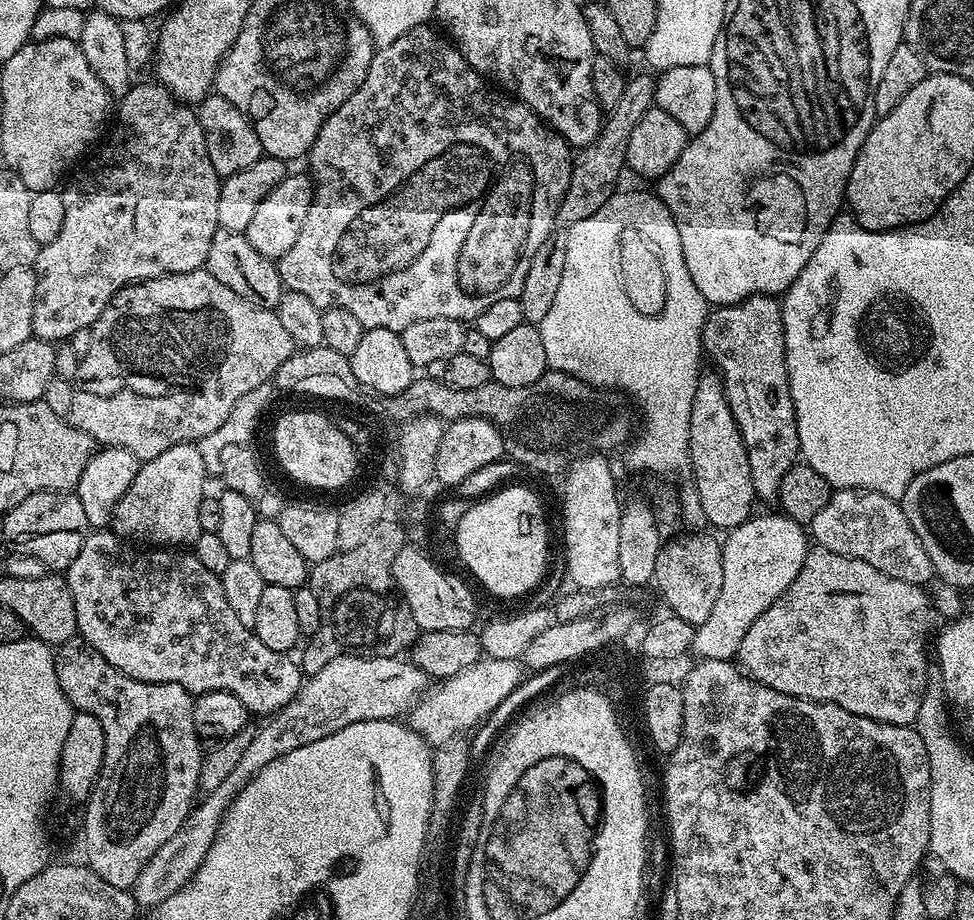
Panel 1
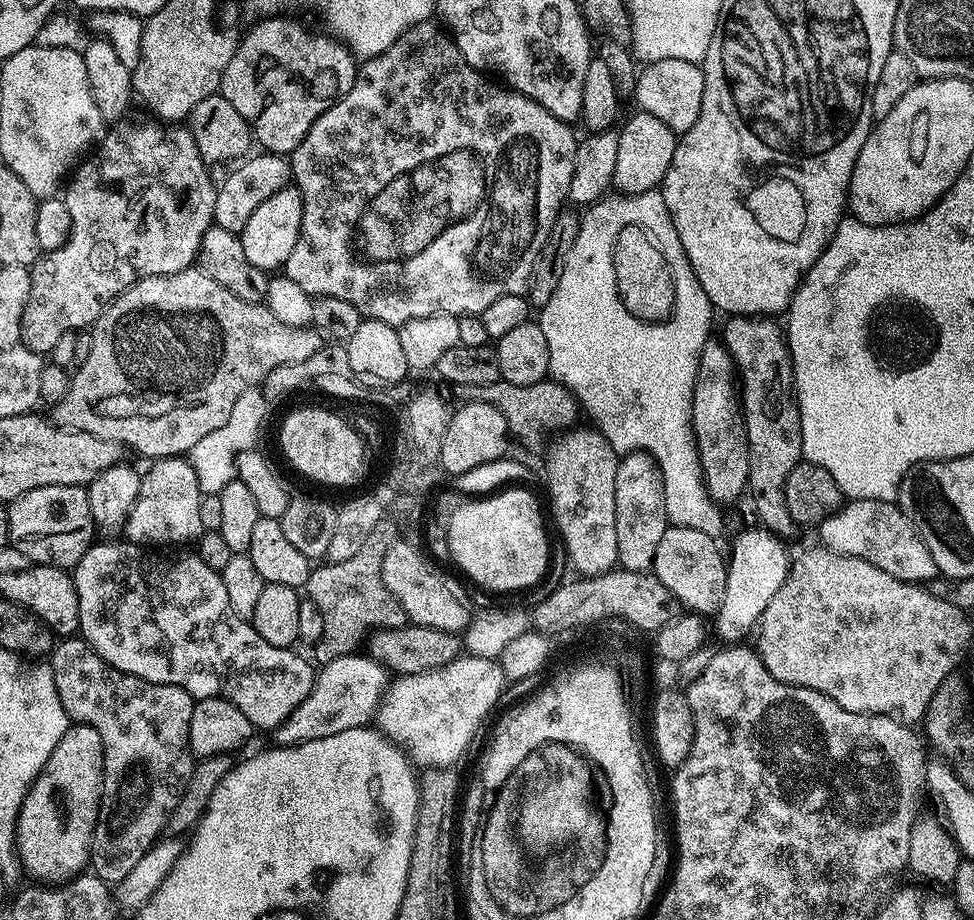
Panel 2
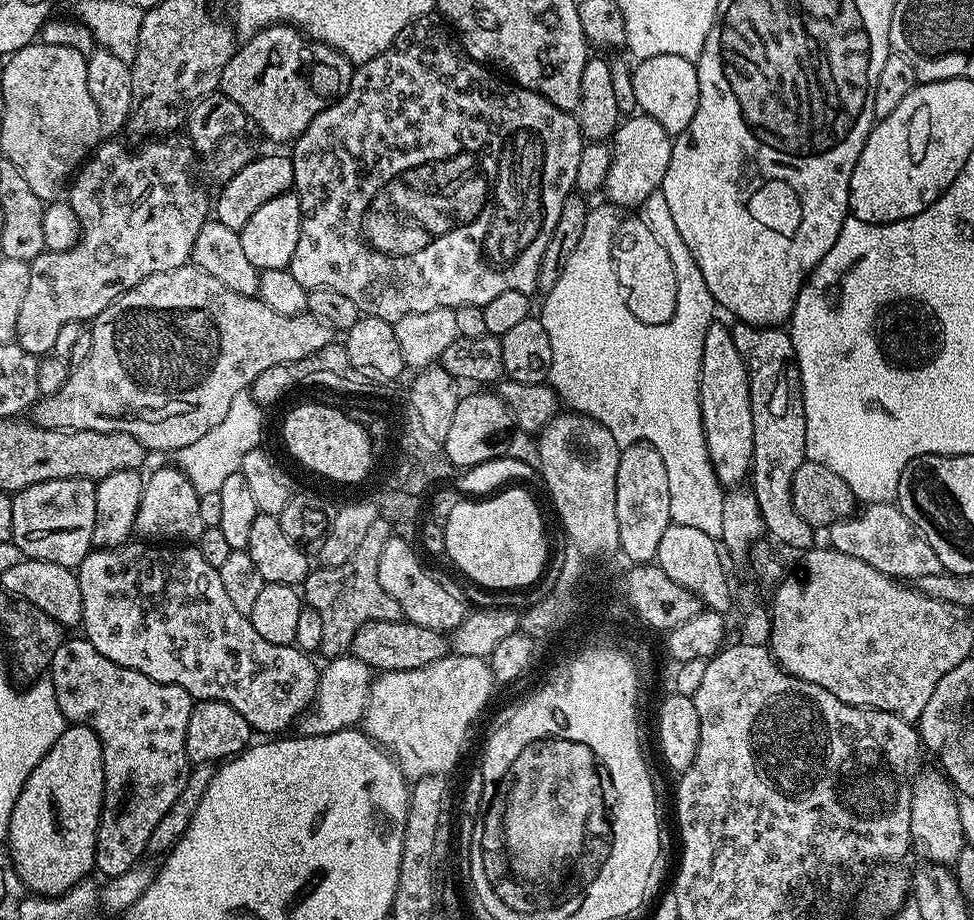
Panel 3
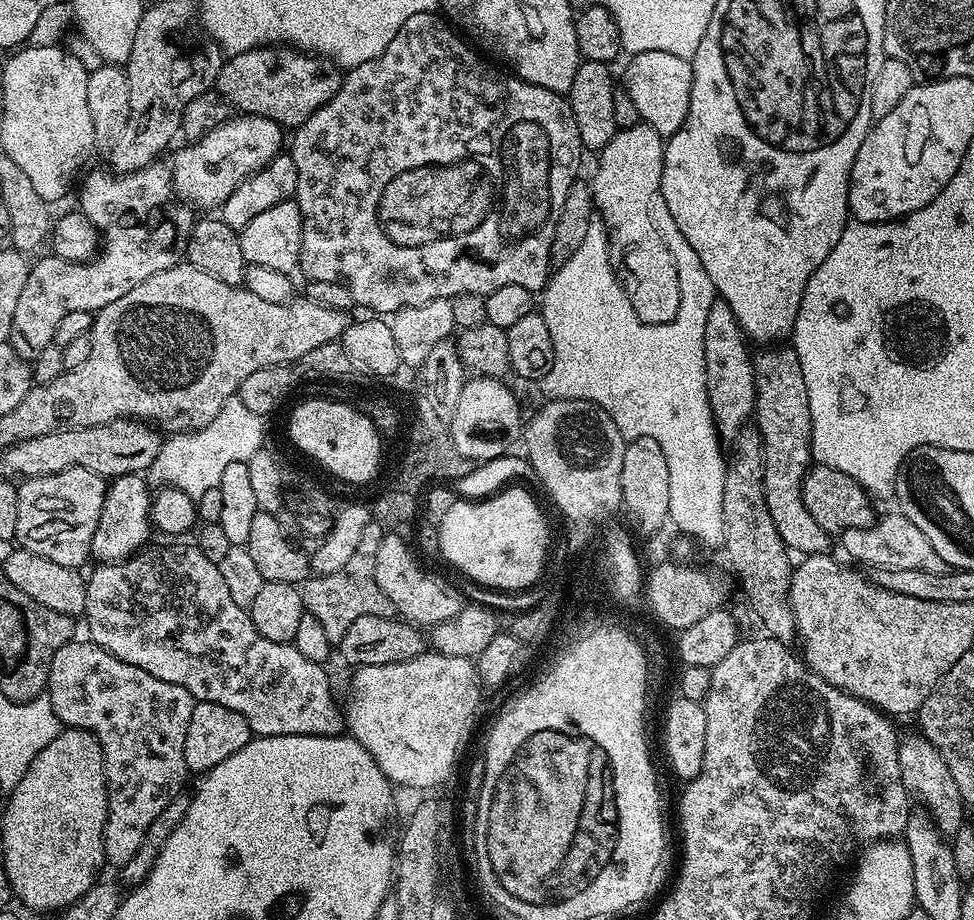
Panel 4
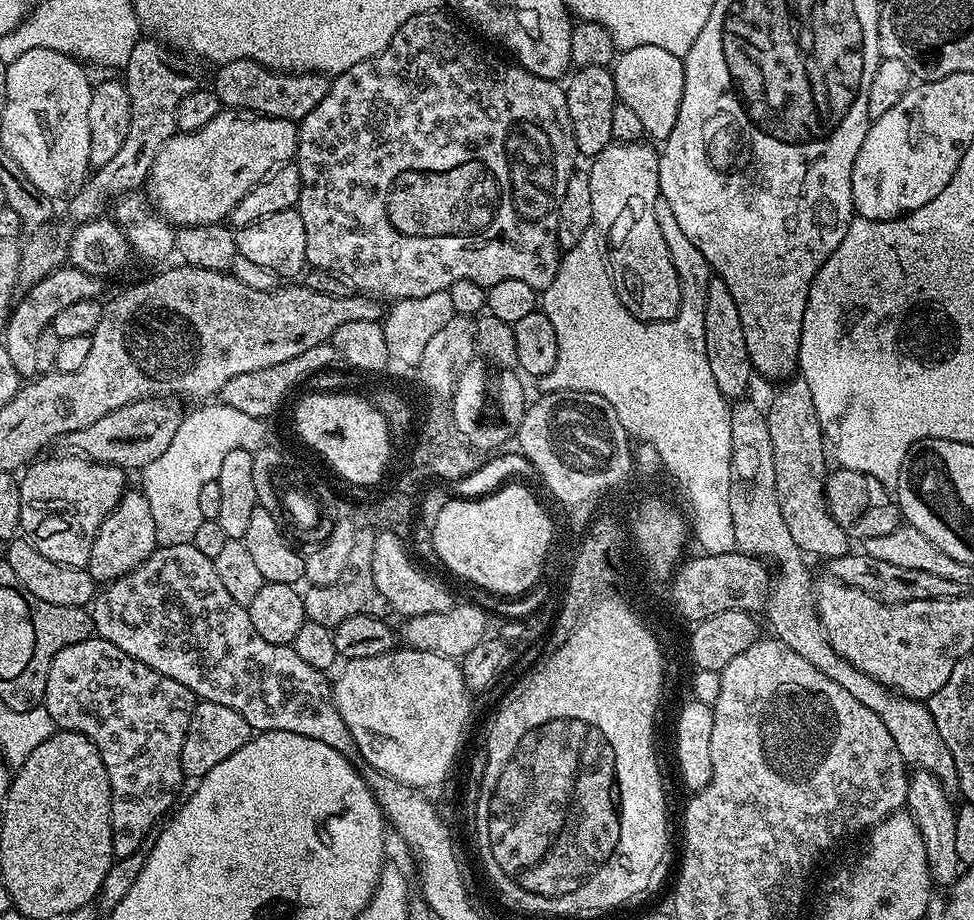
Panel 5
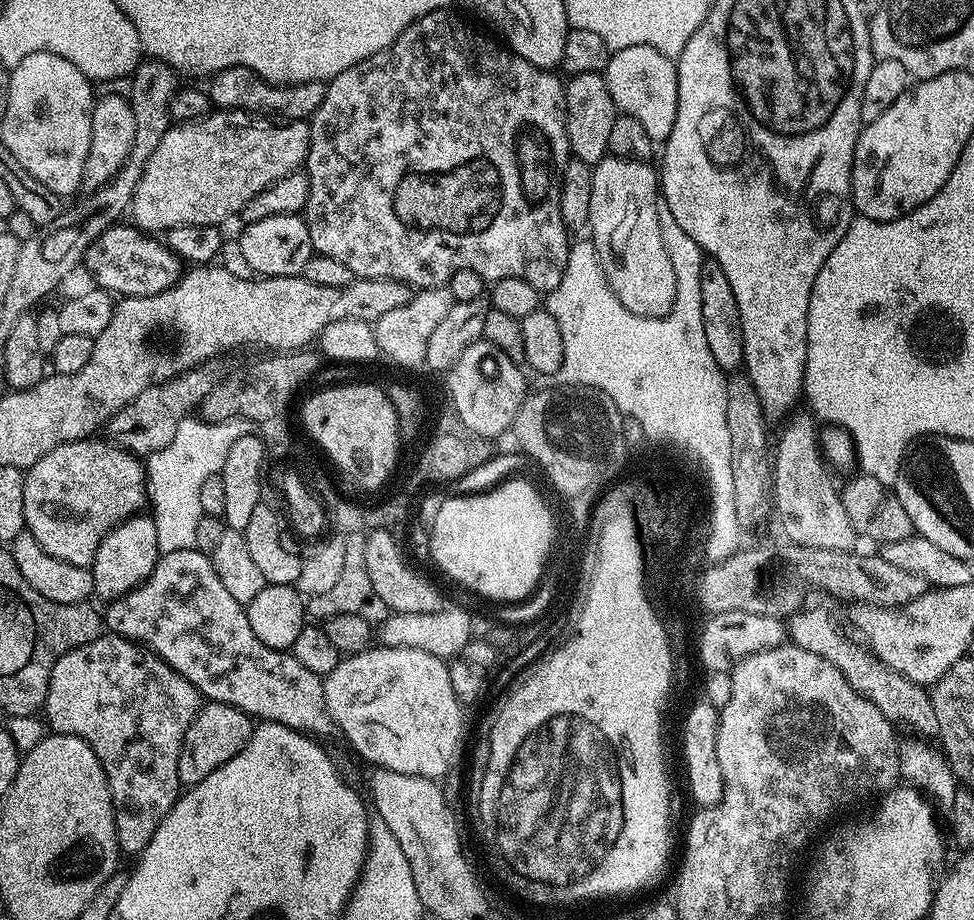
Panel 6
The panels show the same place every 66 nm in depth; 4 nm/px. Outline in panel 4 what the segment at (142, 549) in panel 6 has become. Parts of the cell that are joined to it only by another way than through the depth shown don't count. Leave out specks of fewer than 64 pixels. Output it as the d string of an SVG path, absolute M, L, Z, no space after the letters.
M126 474L115 477L104 489L104 501L102 502L102 514L98 518L98 526L94 530L94 538L90 538L91 559L100 564L116 564L119 560L128 560L136 555L149 543L148 535L153 535L152 526L152 498L153 493L150 484L143 475Z

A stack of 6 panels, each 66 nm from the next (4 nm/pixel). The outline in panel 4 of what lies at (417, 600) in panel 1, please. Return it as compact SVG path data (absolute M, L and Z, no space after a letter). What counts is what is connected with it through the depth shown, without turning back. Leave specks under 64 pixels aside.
M385 534L382 546L378 546L378 562L376 577L378 586L382 586L382 594L394 602L397 613L410 624L424 630L431 630L437 624L454 618L462 607L460 596L452 588L447 588L440 580L435 580L418 561L412 557L409 541Z

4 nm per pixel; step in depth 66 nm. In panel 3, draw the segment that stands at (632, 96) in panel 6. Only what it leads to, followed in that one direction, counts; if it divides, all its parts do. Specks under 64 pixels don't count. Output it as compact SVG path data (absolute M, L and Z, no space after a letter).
M658 54L639 61L632 68L632 81L639 111L654 118L654 122L662 122L662 130L675 138L686 130L686 126L690 126L694 110L698 110L698 74L693 61L678 58L678 54Z

